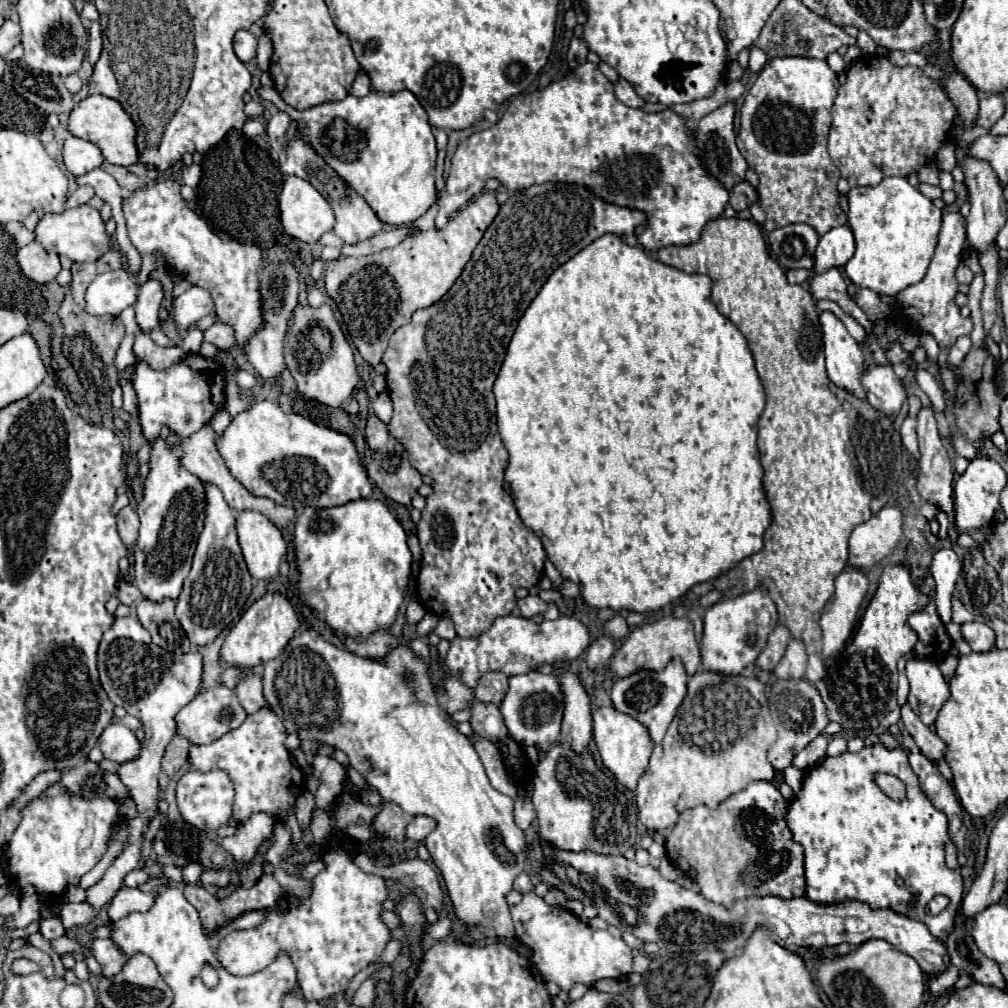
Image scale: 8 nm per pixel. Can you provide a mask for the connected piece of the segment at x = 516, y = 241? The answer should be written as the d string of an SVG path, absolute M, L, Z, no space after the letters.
M545 183L517 191L501 205L499 215L485 231L471 261L447 295L435 305L415 311L413 319L389 339L383 363L387 365L385 377L393 401L393 419L387 427L409 451L411 465L417 471L427 471L433 479L433 495L427 497L427 507L421 511L421 521L417 523L417 537L423 549L417 599L429 611L433 611L431 603L437 601L437 615L451 619L459 637L479 637L497 617L511 615L517 603L515 589L533 587L543 577L545 549L541 539L523 525L511 495L503 489L509 453L497 431L493 383L513 331L543 283L561 263L567 263L605 233L631 235L643 221L645 215L641 211L603 203L577 185Z

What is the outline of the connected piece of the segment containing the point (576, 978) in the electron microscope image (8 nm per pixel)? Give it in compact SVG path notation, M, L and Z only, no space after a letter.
M533 891L525 893L523 901L511 907L511 915L513 915L513 921L515 921L515 929L517 929L519 941L533 951L533 959L531 959L533 965L541 971L541 975L547 981L557 983L561 987L561 991L565 991L565 993L575 983L583 983L583 985L591 987L595 981L599 981L603 977L623 979L623 977L627 977L633 971L633 953L631 953L629 945L621 937L613 937L609 931L593 931L591 927L581 923L579 917L575 917L571 911L567 911L563 907L547 905Z

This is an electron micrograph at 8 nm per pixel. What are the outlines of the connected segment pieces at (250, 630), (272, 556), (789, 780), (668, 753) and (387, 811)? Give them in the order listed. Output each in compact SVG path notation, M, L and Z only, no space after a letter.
M265 593L233 625L221 647L221 661L235 667L255 667L275 659L299 629L299 617L289 599L281 593Z
M257 511L237 515L239 545L253 579L271 579L279 573L279 563L287 553L287 545L279 529Z
M787 769L787 771L783 771L783 781L785 781L787 785L791 785L793 795L797 795L797 791L799 791L799 781L801 781L799 771L797 771L797 769Z
M697 671L689 677L689 691L683 699L675 719L671 721L665 739L655 745L649 771L639 779L637 785L637 807L639 807L639 821L649 831L659 831L673 827L679 813L683 809L695 805L707 805L715 809L721 801L731 797L737 791L743 791L753 781L771 781L775 777L775 769L767 761L767 749L775 741L777 731L769 715L765 685L755 677L727 677L723 673L711 671Z
M385 803L385 805L381 805L381 813L373 821L373 829L383 837L397 839L397 835L399 835L399 839L405 839L403 833L405 833L407 823L411 823L411 819L413 819L413 815L405 813L399 805Z

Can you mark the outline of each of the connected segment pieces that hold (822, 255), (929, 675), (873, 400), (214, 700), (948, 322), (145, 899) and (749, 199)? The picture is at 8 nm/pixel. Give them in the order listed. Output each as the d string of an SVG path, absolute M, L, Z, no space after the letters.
M849 225L833 227L821 235L815 251L815 273L823 273L831 267L843 267L855 253L855 239Z
M913 657L907 661L907 679L911 685L907 705L927 725L933 727L939 709L949 697L949 685L939 671L939 665L929 659Z
M869 367L863 377L863 387L867 391L867 401L871 403L871 407L879 409L889 419L895 419L899 415L901 403L907 399L907 393L891 367Z
M217 685L213 689L207 689L203 693L199 693L189 705L185 705L179 713L177 713L177 733L185 735L191 743L211 743L219 737L223 737L227 731L237 729L243 721L245 721L247 713L245 709L239 705L239 699L235 695L233 689Z
M945 211L943 215L943 225L939 233L939 243L935 249L935 255L931 259L931 265L927 269L927 275L917 283L907 289L903 289L895 297L881 295L881 301L887 303L897 315L907 317L911 331L917 333L927 333L931 335L941 349L951 349L955 341L963 335L971 335L973 331L973 321L971 317L961 317L961 309L955 305L955 295L959 293L959 281L955 281L955 269L961 263L961 251L965 243L965 219L959 211Z
M121 887L117 891L117 895L111 899L111 905L107 909L111 921L121 919L133 911L141 911L145 913L147 909L151 909L151 905L155 903L155 895L153 893L143 893L141 889L129 889L129 887Z
M741 181L739 185L735 185L735 187L731 189L729 205L731 205L735 211L749 209L755 201L757 201L757 189L755 189L749 181Z

